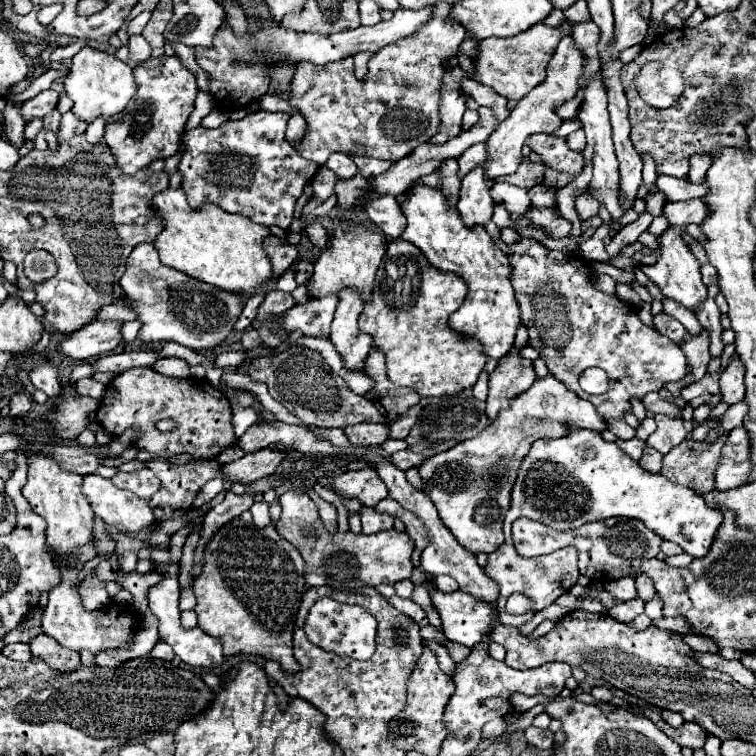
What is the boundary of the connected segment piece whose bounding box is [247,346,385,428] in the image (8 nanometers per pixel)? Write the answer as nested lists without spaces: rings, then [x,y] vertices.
[[[293,346],[273,358],[253,358],[247,366],[247,376],[255,382],[267,384],[269,394],[307,426],[345,428],[359,422],[385,422],[379,410],[367,398],[353,394],[343,378],[333,374],[315,350]]]

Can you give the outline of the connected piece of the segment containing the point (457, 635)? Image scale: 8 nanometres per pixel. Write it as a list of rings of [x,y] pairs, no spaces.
[[[427,584],[427,588],[433,606],[441,614],[443,632],[449,640],[473,648],[493,630],[497,610],[489,602],[477,600],[463,590],[443,594],[431,584]]]

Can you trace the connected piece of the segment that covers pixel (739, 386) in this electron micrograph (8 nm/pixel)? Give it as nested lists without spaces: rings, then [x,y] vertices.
[[[731,360],[723,372],[721,372],[721,380],[719,380],[719,386],[721,386],[721,394],[723,394],[723,400],[727,404],[733,404],[733,402],[739,402],[741,398],[745,398],[745,384],[743,384],[743,374],[745,374],[745,368],[741,366],[741,360]]]

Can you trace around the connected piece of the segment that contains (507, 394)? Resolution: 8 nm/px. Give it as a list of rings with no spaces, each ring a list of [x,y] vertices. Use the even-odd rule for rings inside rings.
[[[513,350],[507,358],[499,360],[499,366],[489,374],[489,396],[487,396],[487,418],[495,420],[499,410],[509,408],[509,400],[529,390],[529,386],[537,380],[533,362],[521,358],[517,350]]]

